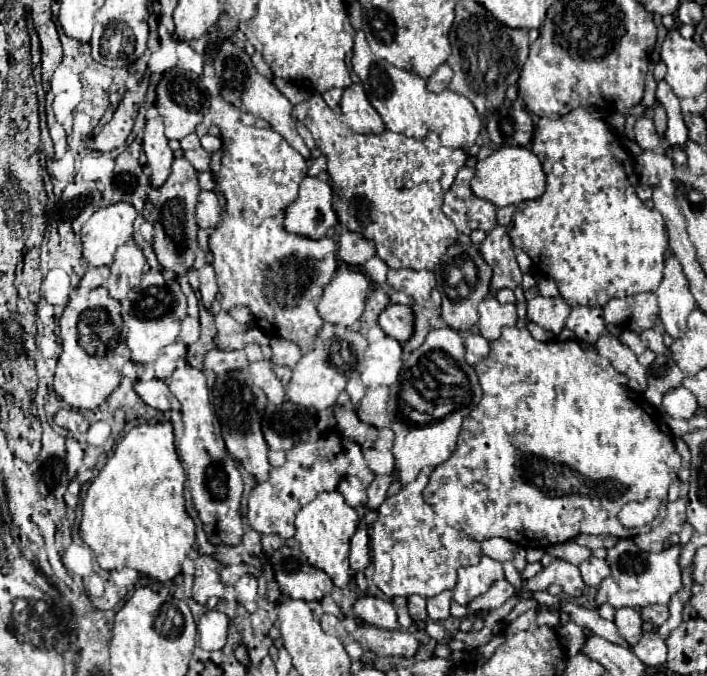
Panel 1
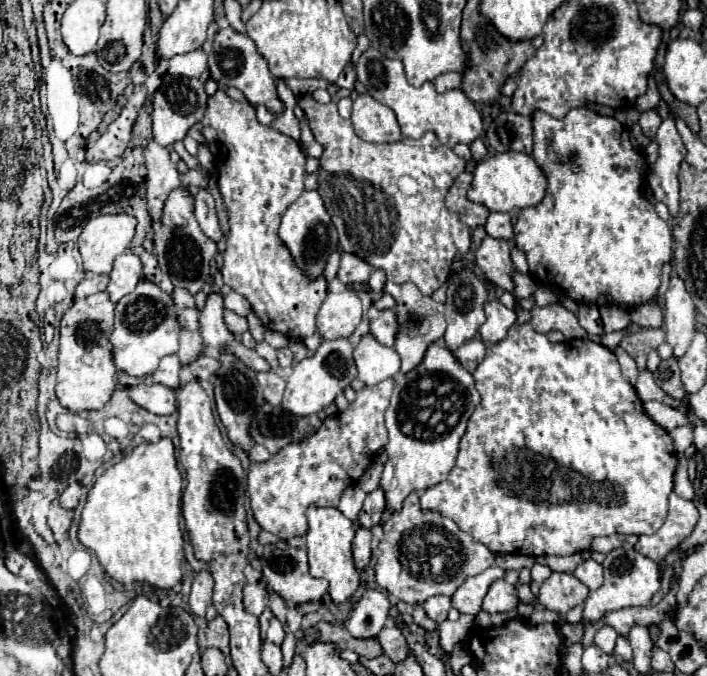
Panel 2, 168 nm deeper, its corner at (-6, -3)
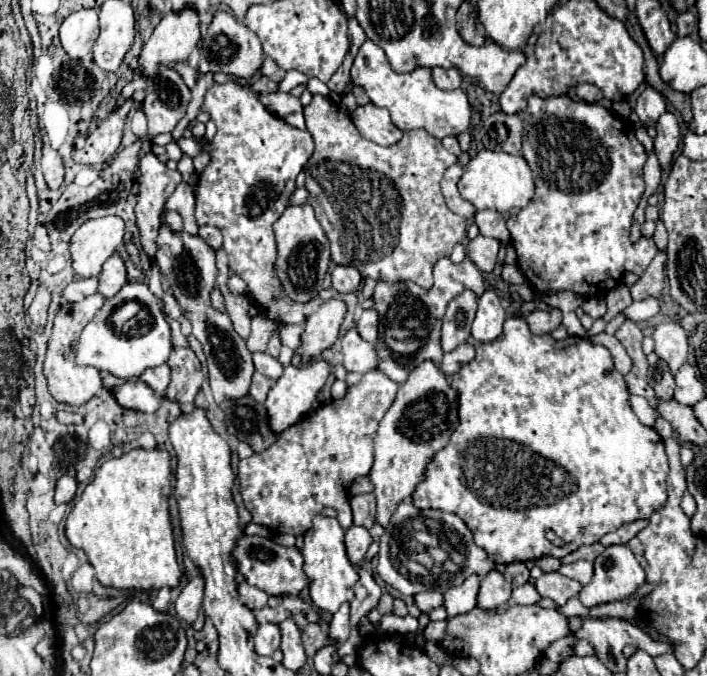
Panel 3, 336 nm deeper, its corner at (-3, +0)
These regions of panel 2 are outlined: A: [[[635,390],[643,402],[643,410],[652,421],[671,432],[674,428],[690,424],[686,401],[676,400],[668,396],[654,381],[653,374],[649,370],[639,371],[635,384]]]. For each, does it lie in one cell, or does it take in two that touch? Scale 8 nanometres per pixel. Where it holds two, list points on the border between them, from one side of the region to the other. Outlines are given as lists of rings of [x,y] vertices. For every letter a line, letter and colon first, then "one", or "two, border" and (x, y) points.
A: two, border (643, 403), (648, 400), (656, 400), (671, 407), (687, 409)

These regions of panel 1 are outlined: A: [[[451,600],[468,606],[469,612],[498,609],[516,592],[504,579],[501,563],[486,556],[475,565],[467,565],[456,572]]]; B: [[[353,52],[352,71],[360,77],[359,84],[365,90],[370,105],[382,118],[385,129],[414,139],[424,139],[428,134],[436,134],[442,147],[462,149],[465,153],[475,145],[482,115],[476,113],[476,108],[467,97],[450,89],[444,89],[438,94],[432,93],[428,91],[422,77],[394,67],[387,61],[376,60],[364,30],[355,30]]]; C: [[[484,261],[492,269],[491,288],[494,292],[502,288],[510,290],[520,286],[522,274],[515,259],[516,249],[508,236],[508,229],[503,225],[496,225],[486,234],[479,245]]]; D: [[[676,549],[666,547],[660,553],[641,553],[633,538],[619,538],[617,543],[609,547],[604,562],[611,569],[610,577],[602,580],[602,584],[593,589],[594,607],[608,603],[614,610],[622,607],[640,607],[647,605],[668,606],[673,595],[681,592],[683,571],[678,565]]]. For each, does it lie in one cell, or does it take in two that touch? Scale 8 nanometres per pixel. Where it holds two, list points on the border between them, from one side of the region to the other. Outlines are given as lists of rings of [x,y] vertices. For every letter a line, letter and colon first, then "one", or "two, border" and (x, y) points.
A: two, border (503, 579), (494, 581), (468, 605)
B: one
C: one
D: one

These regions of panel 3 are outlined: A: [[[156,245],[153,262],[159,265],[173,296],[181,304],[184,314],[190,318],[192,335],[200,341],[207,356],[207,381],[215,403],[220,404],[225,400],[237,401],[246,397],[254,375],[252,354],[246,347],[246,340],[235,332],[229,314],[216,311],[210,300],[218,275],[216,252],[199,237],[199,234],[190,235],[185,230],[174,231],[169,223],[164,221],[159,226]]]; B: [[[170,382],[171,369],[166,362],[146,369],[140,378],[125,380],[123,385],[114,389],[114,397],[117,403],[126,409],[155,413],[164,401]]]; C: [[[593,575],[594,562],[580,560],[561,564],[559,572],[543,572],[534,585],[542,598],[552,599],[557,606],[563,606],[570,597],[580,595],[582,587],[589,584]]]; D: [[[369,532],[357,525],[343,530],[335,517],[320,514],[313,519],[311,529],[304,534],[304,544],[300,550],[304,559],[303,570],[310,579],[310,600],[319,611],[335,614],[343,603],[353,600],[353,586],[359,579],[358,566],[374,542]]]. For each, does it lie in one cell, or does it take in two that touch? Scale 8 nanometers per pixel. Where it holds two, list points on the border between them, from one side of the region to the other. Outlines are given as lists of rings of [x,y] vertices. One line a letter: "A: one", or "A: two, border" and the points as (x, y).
A: one
B: two, border (139, 378), (152, 388), (164, 397)
C: two, border (557, 572), (578, 580), (583, 585)
D: two, border (346, 530), (344, 533), (346, 555), (357, 566)

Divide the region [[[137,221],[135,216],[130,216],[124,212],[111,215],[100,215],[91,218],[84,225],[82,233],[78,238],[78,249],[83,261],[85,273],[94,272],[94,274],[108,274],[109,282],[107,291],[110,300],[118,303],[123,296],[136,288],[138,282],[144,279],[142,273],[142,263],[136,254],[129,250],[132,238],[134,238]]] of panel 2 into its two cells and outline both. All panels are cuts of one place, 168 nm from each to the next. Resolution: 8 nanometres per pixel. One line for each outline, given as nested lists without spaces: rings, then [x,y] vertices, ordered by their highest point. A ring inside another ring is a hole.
[[[124,212],[91,218],[78,238],[85,273],[112,271],[116,257],[129,249],[136,227],[135,216]]]
[[[126,249],[123,254],[117,256],[110,271],[107,291],[110,300],[118,303],[123,296],[136,288],[138,282],[144,279],[142,263],[132,250]]]

